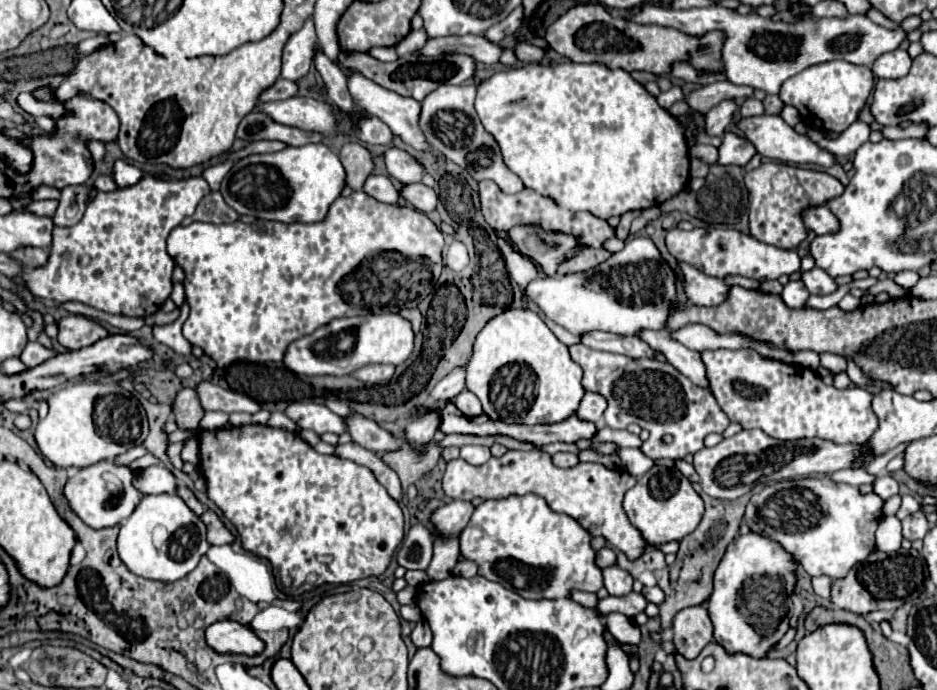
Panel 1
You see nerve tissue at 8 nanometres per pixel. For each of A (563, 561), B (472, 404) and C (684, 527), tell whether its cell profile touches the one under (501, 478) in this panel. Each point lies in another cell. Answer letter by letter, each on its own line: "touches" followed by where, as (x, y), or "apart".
A: touches (548, 505)
B: apart
C: touches (628, 517)

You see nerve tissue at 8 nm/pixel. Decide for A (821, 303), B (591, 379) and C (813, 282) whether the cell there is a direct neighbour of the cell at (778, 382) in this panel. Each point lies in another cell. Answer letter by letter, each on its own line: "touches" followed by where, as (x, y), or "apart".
A: apart
B: touches (718, 405)
C: apart

